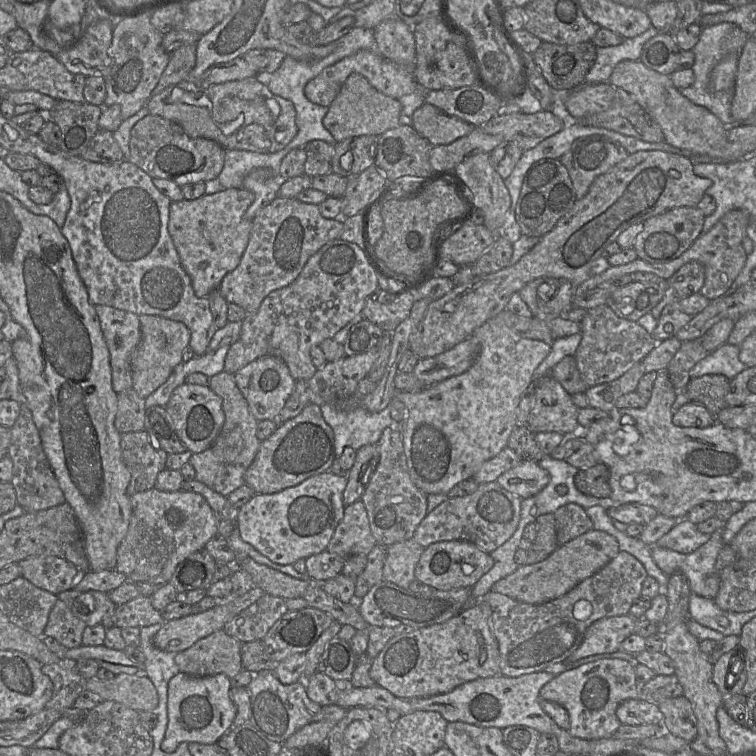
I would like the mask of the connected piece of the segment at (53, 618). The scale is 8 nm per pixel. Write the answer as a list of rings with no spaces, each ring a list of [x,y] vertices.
[[[57,599],[49,613],[44,636],[53,637],[66,649],[82,645],[82,634],[86,623],[73,615],[69,607]]]

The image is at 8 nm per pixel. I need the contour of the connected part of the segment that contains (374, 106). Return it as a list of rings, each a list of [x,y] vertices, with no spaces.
[[[352,73],[341,86],[339,93],[328,106],[323,125],[336,142],[347,138],[375,135],[379,136],[389,129],[400,125],[402,107],[398,99],[384,95],[376,90],[368,80],[358,73]]]

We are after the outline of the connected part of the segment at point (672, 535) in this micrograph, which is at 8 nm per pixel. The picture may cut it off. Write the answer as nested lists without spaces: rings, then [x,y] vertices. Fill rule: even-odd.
[[[681,518],[654,545],[682,554],[689,554],[706,543],[709,538],[710,535],[700,532],[696,524],[690,522],[687,518]]]

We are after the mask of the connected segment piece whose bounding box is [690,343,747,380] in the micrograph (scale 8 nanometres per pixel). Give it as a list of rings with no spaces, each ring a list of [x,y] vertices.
[[[724,343],[715,351],[710,352],[690,370],[690,377],[697,378],[706,374],[722,374],[729,380],[747,368],[739,360],[738,345]]]

